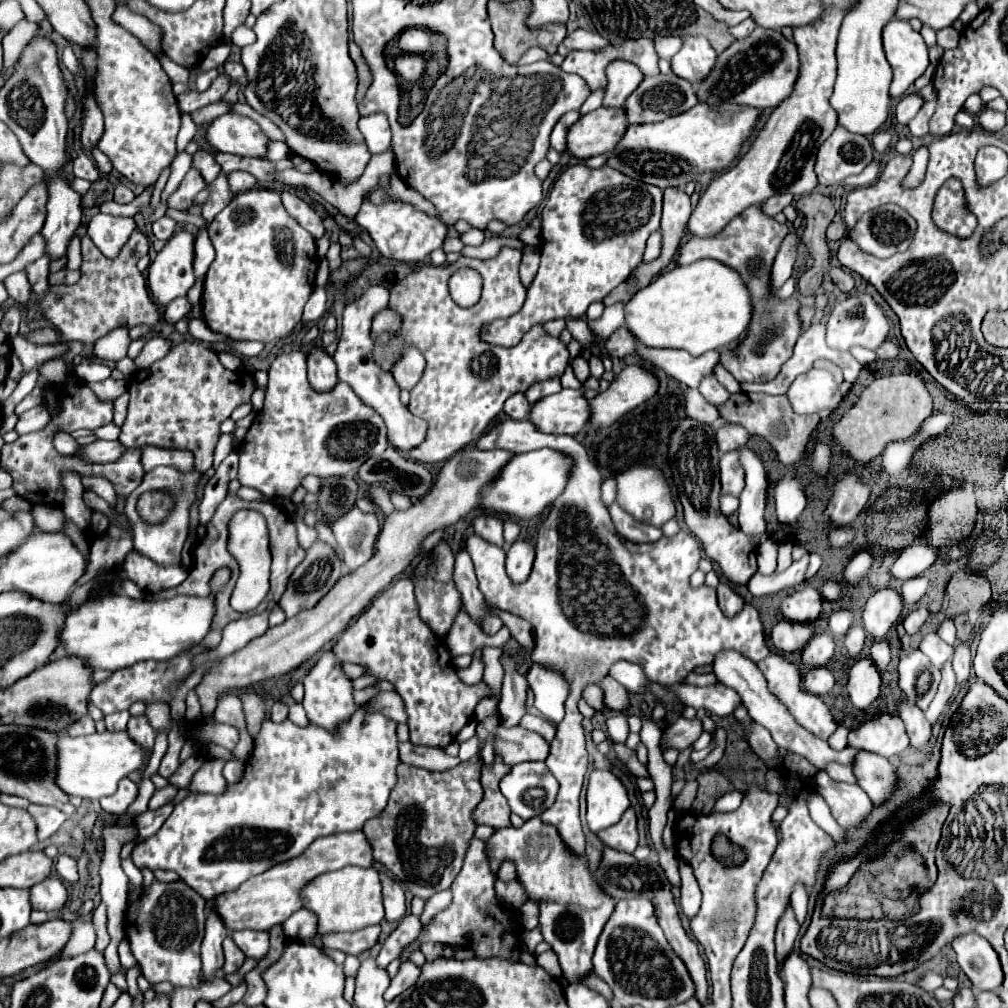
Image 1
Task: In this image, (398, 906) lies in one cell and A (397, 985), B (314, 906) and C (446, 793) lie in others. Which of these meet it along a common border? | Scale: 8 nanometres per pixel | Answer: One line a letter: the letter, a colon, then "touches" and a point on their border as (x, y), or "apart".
A: apart
B: touches (381, 894)
C: touches (399, 882)

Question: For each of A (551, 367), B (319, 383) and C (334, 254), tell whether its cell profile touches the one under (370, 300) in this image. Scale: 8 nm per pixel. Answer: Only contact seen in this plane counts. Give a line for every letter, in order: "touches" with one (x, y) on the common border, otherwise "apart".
A: touches (425, 427)
B: touches (336, 369)
C: apart

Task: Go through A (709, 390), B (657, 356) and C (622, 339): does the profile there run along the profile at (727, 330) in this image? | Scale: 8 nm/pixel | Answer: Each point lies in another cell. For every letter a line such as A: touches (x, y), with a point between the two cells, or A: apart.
A: apart
B: touches (679, 348)
C: touches (631, 333)

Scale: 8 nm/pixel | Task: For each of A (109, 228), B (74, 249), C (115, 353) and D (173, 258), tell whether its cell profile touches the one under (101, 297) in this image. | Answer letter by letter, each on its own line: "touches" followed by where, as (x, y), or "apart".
A: touches (104, 254)
B: touches (81, 253)
C: touches (110, 331)
D: touches (149, 293)

